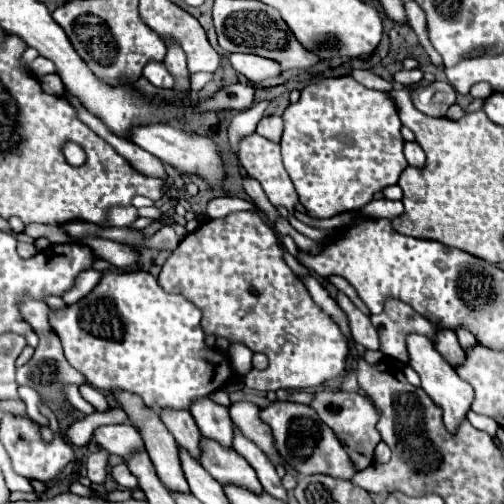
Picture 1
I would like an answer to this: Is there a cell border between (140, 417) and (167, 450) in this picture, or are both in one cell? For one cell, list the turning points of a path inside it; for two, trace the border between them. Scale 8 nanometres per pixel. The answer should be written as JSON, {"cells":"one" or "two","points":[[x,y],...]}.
{"cells":"one","points":[[151,435]]}

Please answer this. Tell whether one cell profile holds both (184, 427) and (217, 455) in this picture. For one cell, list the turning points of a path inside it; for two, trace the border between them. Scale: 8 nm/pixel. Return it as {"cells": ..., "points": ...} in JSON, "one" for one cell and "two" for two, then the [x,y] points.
{"cells":"two","points":[[200,461],[202,456],[201,442],[204,437]]}

